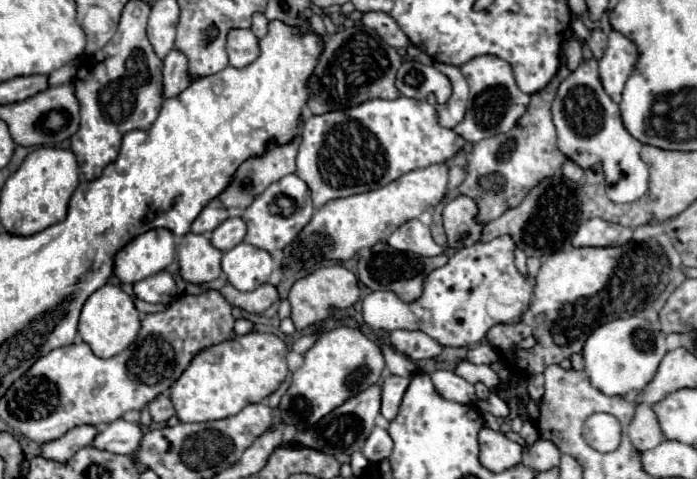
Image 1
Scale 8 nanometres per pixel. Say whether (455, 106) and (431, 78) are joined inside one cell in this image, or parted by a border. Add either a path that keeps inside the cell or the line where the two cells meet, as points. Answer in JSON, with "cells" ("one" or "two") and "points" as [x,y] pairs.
{"cells":"two","points":[[434,65],[443,75],[449,78],[452,85],[451,97],[449,97],[447,103],[437,105]]}

